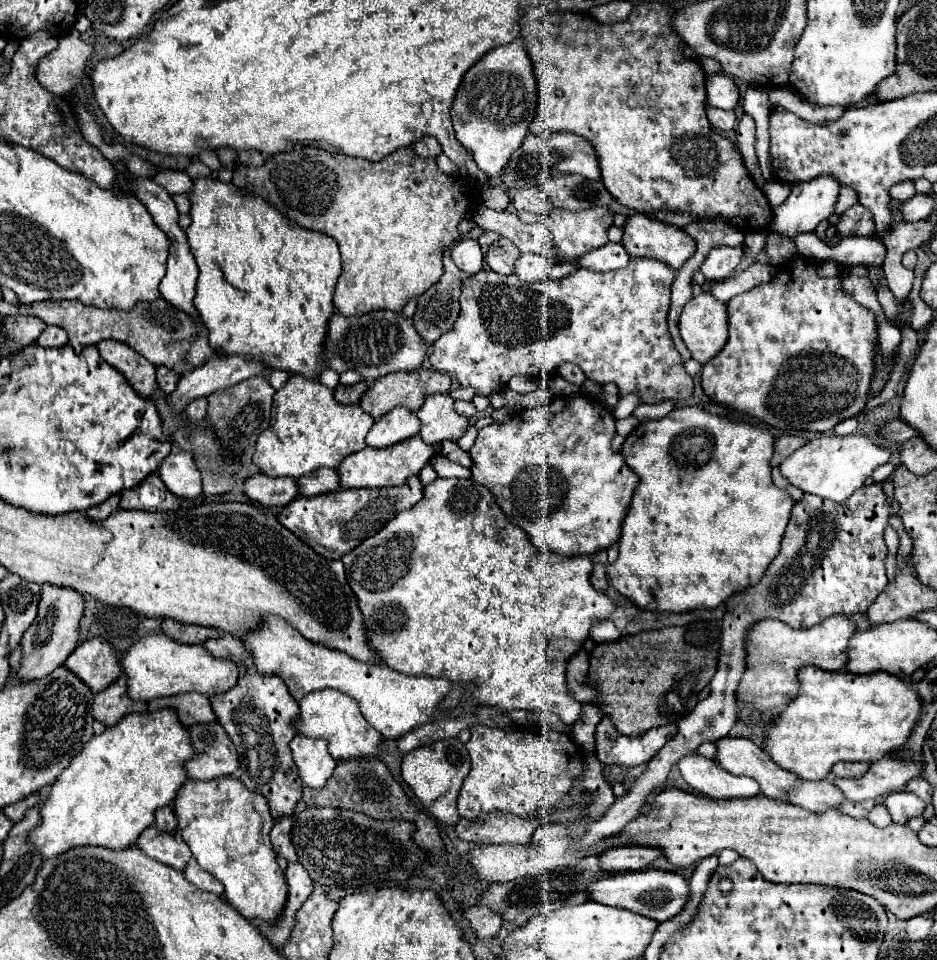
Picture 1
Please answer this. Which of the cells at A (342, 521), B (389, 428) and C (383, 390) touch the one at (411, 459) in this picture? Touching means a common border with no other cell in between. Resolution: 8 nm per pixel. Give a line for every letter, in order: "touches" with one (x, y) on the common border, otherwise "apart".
A: touches (379, 488)
B: touches (392, 444)
C: apart

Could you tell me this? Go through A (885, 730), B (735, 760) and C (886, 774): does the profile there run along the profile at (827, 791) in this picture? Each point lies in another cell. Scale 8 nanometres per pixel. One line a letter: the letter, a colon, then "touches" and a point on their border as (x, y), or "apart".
A: touches (813, 780)
B: touches (790, 788)
C: touches (836, 788)

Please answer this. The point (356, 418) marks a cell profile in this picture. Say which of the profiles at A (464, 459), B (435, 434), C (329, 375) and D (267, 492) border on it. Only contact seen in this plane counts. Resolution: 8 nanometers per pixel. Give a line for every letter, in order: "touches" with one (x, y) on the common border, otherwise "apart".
A: apart
B: apart
C: touches (324, 385)
D: touches (278, 477)

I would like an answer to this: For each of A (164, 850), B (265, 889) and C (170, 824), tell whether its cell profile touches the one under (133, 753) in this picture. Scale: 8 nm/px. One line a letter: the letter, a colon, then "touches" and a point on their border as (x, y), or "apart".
A: touches (141, 832)
B: touches (178, 790)
C: touches (158, 809)

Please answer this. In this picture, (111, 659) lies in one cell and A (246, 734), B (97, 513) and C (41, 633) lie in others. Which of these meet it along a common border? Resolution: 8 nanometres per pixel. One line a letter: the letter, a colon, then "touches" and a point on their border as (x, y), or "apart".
A: apart
B: apart
C: touches (69, 654)

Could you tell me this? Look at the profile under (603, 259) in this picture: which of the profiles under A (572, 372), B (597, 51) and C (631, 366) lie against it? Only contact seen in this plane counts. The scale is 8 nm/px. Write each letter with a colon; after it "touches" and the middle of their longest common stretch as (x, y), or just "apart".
A: apart
B: apart
C: touches (605, 271)

